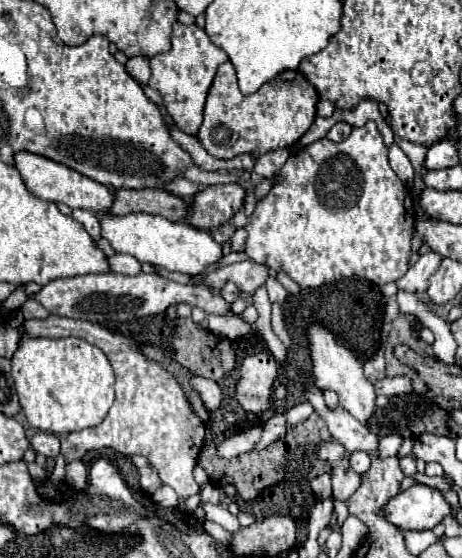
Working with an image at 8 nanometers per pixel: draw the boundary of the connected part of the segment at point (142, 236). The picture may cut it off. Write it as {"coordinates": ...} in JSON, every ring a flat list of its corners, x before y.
{"coordinates":[[99,213,97,219,101,223,101,237,107,239,115,251,129,253,141,263,151,263,167,271,179,271,185,275,197,275,221,259,221,245,215,243,207,231,199,231,185,223,167,221,161,215,129,213,117,217,111,213]]}

